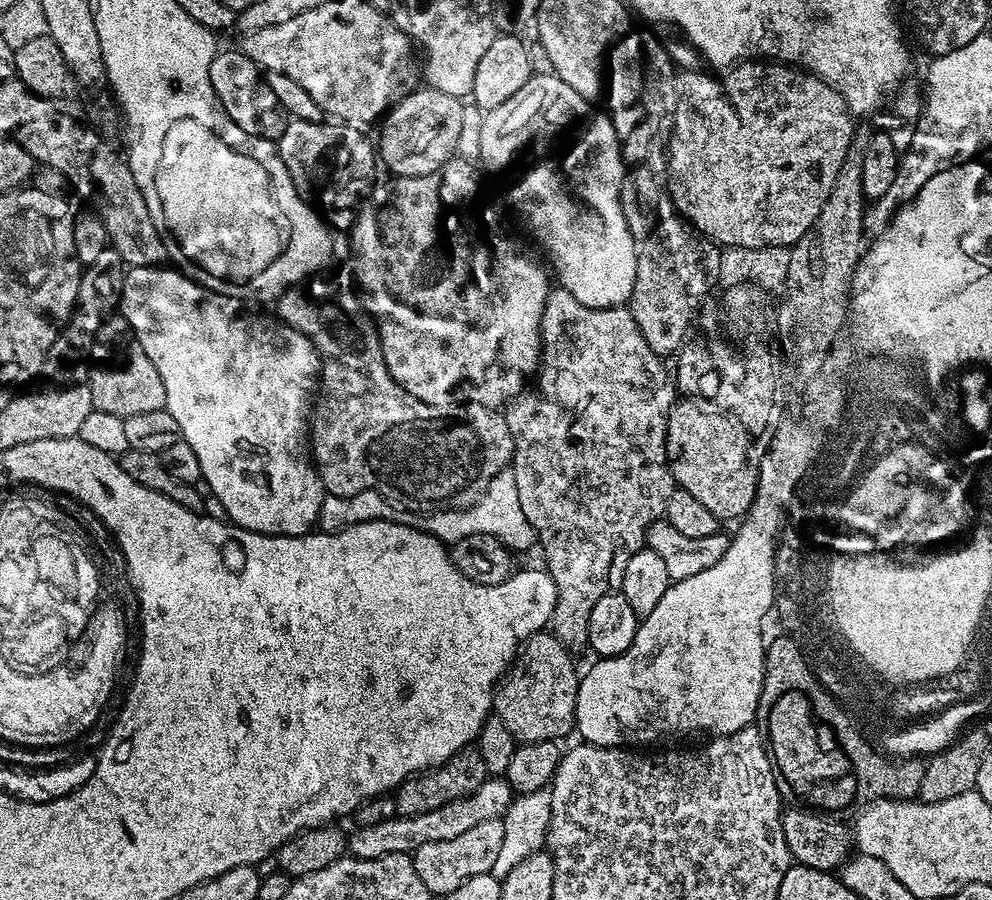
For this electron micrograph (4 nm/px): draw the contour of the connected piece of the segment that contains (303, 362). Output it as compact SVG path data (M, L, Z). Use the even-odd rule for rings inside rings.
M172 266L129 267L124 274L124 289L120 295L118 312L128 319L128 324L134 330L142 350L146 350L146 358L154 362L154 370L158 370L166 390L166 410L174 414L174 422L178 422L181 437L190 446L190 450L198 454L203 483L208 483L207 491L216 496L218 502L222 502L222 506L226 506L228 520L240 528L264 532L268 536L302 536L313 531L314 525L319 521L320 507L326 495L310 447L310 413L320 387L320 356L316 353L315 345L303 332L292 328L276 316L267 316L264 312L251 312L250 309L244 308L240 300L243 299L239 295L229 294L224 290L213 290L203 283L191 280L183 271Z

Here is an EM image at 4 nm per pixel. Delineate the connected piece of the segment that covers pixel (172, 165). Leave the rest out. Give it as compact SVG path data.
M179 120L177 124L172 124L170 130L164 139L162 146L162 158L156 167L156 194L155 199L162 202L162 210L160 211L164 224L168 224L174 230L175 236L183 240L184 247L188 248L188 252L192 252L192 256L196 256L200 260L202 252L208 252L208 260L210 266L214 268L216 262L220 262L220 254L226 256L226 272L220 272L223 278L230 276L246 276L252 275L252 272L259 271L260 268L267 264L277 254L282 254L280 251L280 231L282 226L278 222L278 209L273 207L273 200L270 199L270 190L268 189L268 179L265 171L258 166L258 162L254 162L254 158L250 158L246 154L242 154L238 150L234 150L230 146L226 146L226 142L222 142L222 138L218 138L208 128L202 126L202 122L197 120Z

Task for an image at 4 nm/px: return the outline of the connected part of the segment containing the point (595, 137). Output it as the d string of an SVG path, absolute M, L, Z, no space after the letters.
M533 74L529 81L513 97L502 102L501 105L495 106L484 112L484 121L482 122L482 146L480 147L479 159L484 160L484 164L492 172L497 172L500 176L508 179L508 200L514 207L520 211L520 216L526 223L532 227L532 232L536 235L536 240L542 247L548 251L548 256L552 259L550 263L551 271L558 279L559 287L565 288L582 306L591 308L619 308L627 305L634 290L635 274L638 270L638 241L636 242L634 230L628 224L628 218L624 213L624 186L626 183L626 165L622 154L620 153L620 136L615 132L612 125L612 117L607 111L593 106L578 90L566 86L562 82L559 74L552 76L539 76Z

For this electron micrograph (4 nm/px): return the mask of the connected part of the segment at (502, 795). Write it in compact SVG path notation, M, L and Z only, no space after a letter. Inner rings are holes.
M488 778L476 792L466 797L440 806L436 810L427 810L413 817L393 815L392 820L380 820L377 824L368 824L357 832L348 832L346 836L346 852L349 857L358 860L373 860L386 854L413 853L426 842L446 842L450 838L458 838L458 834L478 826L478 822L503 817L504 811L512 803L514 793L504 778Z

